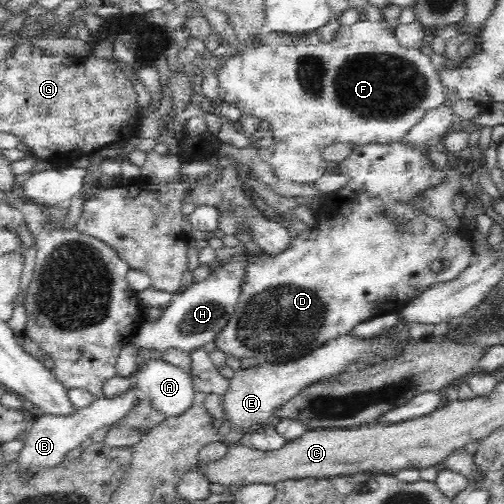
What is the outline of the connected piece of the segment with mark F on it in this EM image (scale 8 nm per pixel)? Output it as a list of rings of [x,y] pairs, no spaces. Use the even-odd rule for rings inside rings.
[[[358,21],[352,26],[341,25],[340,30],[336,32],[336,38],[332,42],[320,44],[259,44],[248,46],[239,50],[239,53],[226,61],[222,67],[216,70],[216,78],[218,78],[218,96],[221,102],[226,101],[228,104],[236,105],[236,108],[242,110],[245,117],[254,116],[257,120],[264,119],[269,122],[269,130],[273,138],[273,144],[266,149],[257,150],[262,160],[272,165],[274,174],[282,180],[290,180],[290,182],[298,182],[298,184],[314,185],[314,182],[320,178],[325,172],[326,162],[322,160],[322,150],[334,143],[348,143],[354,146],[364,144],[392,144],[402,141],[406,132],[413,126],[416,126],[420,119],[430,109],[438,108],[440,105],[448,103],[447,95],[443,84],[440,82],[436,68],[432,65],[430,57],[425,55],[421,49],[404,48],[393,34],[384,24],[372,21]]]

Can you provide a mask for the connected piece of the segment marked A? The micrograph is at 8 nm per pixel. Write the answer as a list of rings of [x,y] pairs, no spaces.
[[[137,358],[136,381],[142,392],[167,418],[180,416],[194,401],[191,374],[164,360]]]

